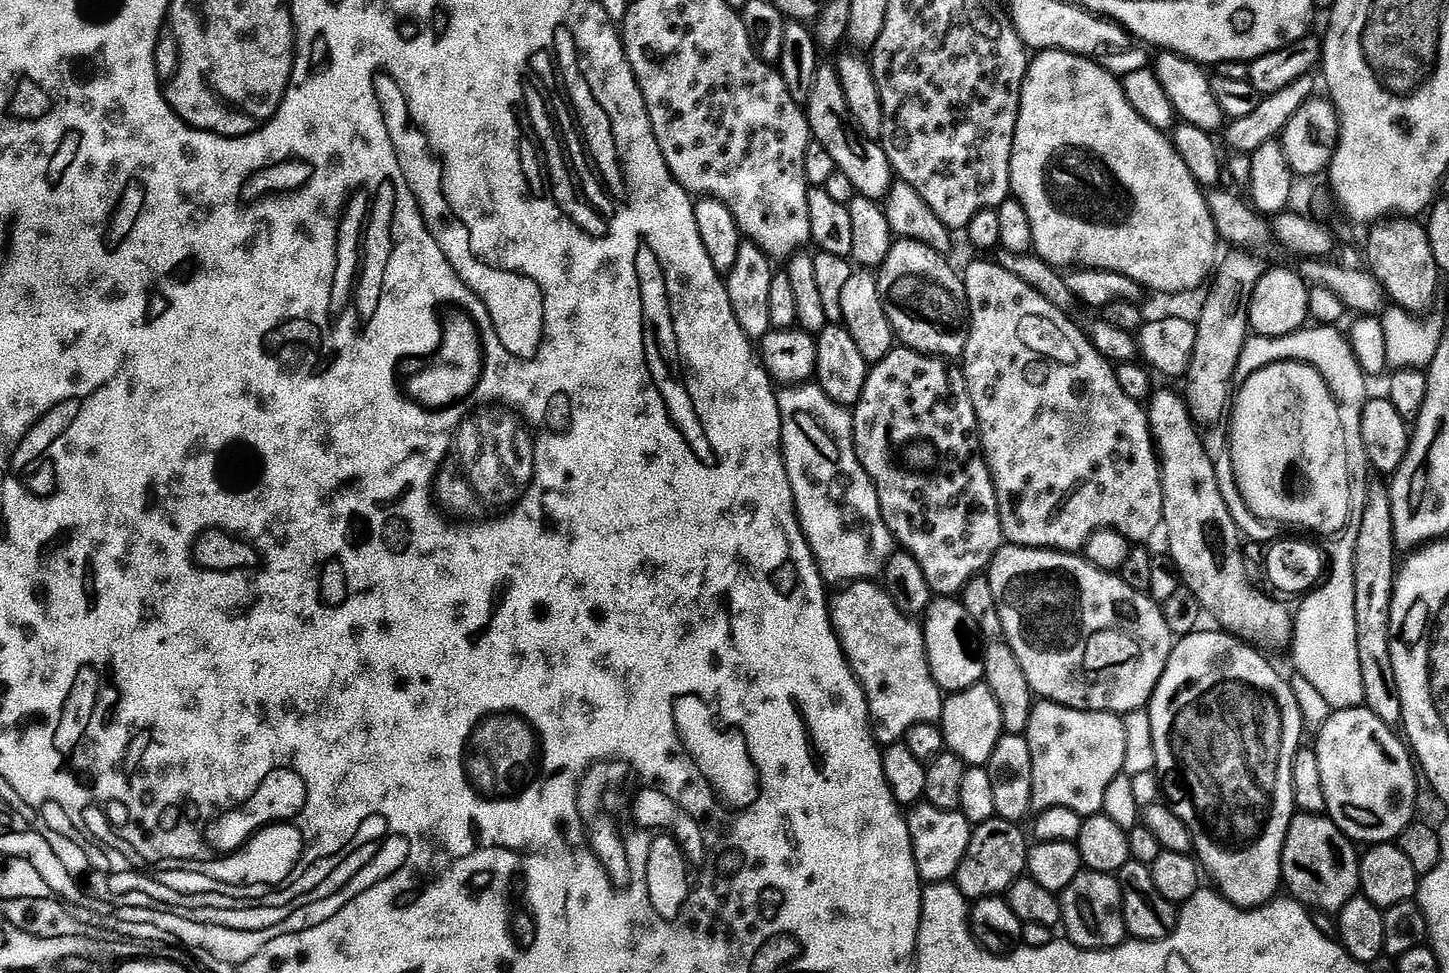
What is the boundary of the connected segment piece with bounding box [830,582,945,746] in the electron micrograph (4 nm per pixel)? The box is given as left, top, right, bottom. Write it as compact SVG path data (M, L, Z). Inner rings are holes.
M852 582L845 592L840 592L830 600L832 628L844 651L844 657L868 699L868 711L874 721L874 735L881 745L887 746L903 741L904 736L915 724L935 724L944 709L945 697L936 685L928 665L928 655L924 649L924 633L921 625L908 616L890 599L883 587L876 582Z

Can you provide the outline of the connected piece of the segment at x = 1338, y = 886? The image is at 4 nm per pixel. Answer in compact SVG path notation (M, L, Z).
M1297 811L1288 827L1282 850L1280 875L1283 887L1292 891L1289 892L1291 899L1300 901L1309 910L1338 914L1346 902L1360 892L1360 858L1357 845L1329 816Z

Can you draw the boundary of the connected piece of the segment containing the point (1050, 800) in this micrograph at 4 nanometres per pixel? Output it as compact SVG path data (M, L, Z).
M1040 702L1030 714L1026 739L1032 759L1031 811L1039 814L1047 808L1062 806L1074 810L1082 817L1094 816L1104 811L1106 786L1124 771L1126 762L1126 730L1124 721L1115 712L1083 712L1067 708L1065 704Z

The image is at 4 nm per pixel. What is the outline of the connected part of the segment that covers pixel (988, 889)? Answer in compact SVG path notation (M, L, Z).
M998 815L973 827L970 846L966 846L966 854L954 877L956 889L969 901L1007 893L1013 881L1025 875L1030 844L1024 841L1024 832L1019 827L1019 823L1003 820Z

